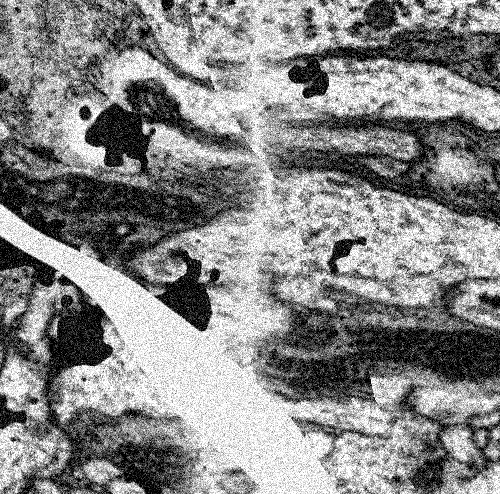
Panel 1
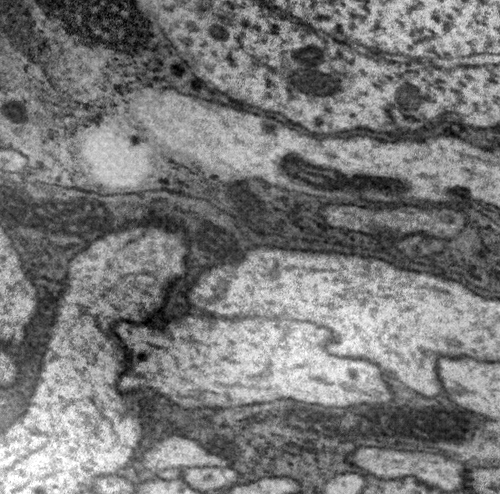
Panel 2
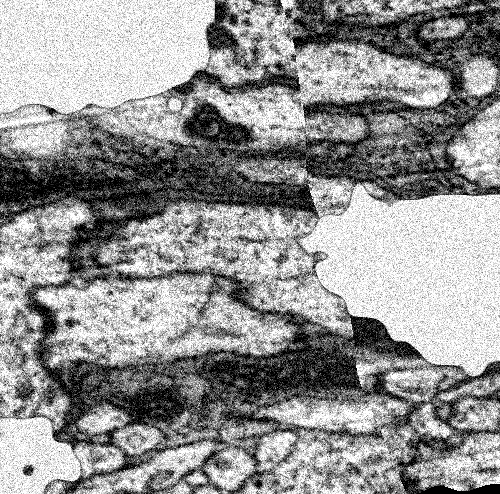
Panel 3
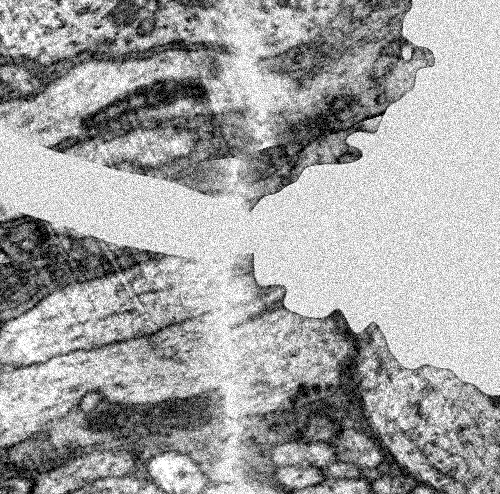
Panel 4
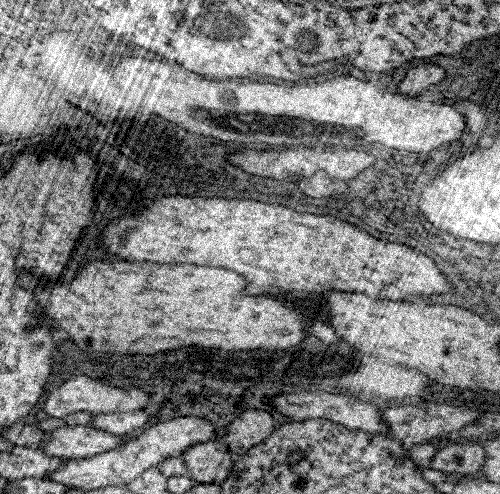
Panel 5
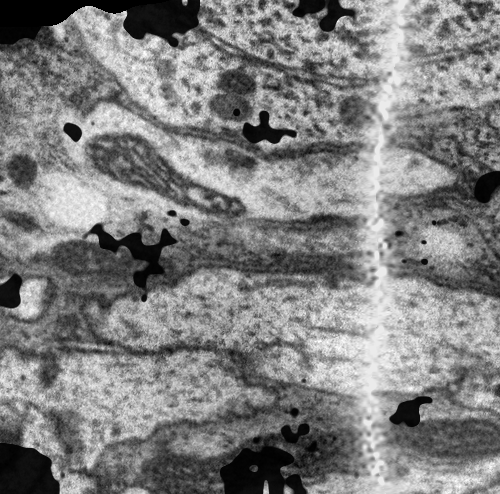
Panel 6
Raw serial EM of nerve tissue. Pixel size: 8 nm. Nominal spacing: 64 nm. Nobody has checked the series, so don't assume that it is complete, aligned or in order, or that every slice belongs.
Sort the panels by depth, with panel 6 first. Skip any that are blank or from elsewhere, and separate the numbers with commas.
6, 1, 3, 2, 5, 4

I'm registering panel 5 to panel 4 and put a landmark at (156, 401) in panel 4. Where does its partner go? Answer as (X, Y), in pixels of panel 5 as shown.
(260, 350)

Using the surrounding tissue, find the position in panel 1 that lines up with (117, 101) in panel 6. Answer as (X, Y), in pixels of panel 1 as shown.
(143, 41)

